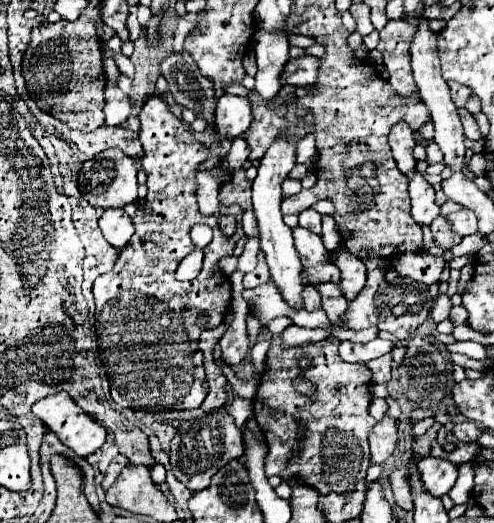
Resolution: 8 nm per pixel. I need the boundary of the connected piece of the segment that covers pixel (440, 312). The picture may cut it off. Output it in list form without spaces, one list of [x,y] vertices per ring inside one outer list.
[[[441,294],[441,296],[437,298],[431,316],[433,316],[435,322],[443,322],[443,320],[449,318],[449,296],[447,296],[447,294]]]

